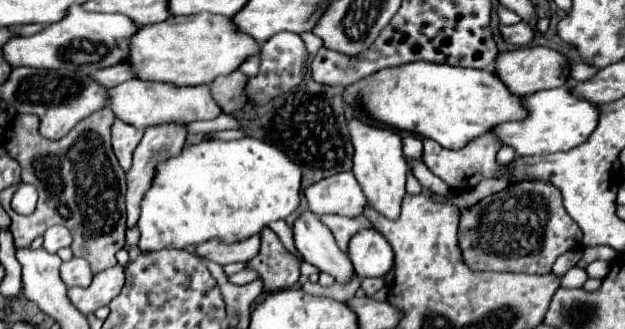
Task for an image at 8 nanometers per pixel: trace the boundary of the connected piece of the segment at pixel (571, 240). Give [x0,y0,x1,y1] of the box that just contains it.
[460,182,582,274]

